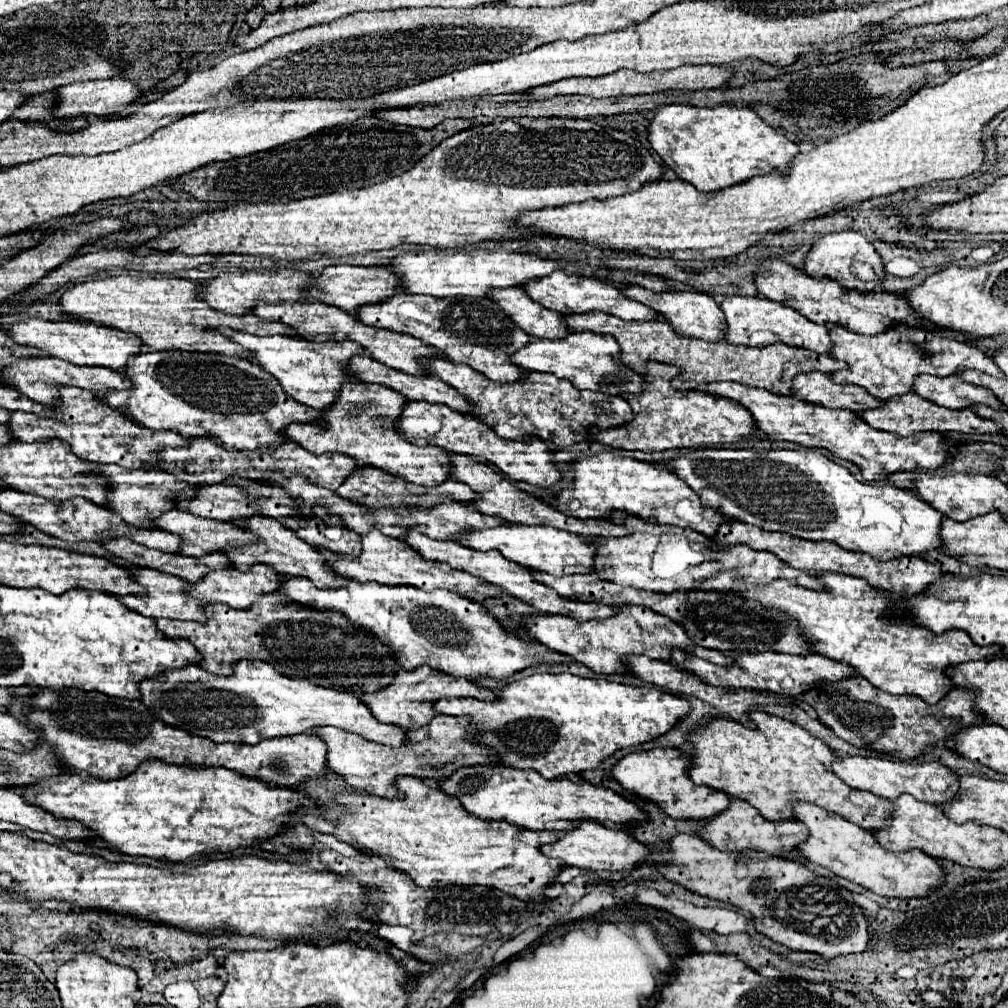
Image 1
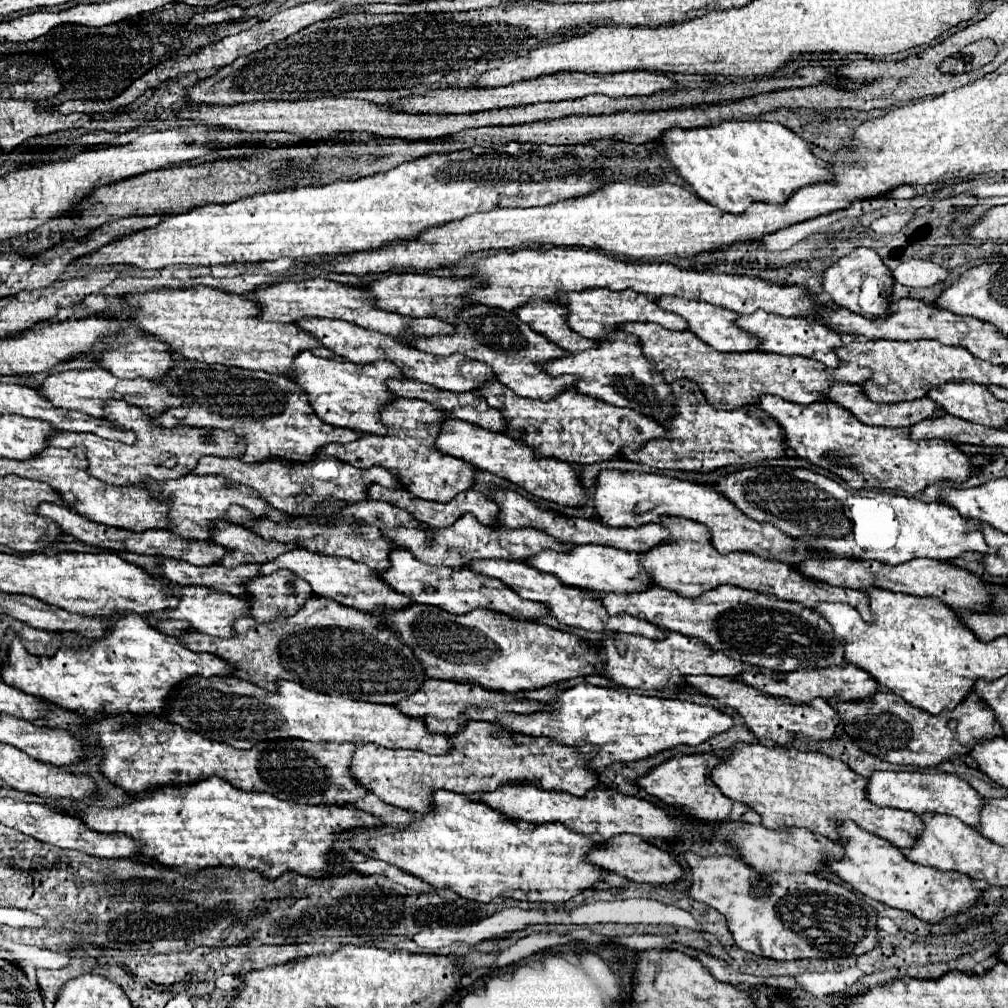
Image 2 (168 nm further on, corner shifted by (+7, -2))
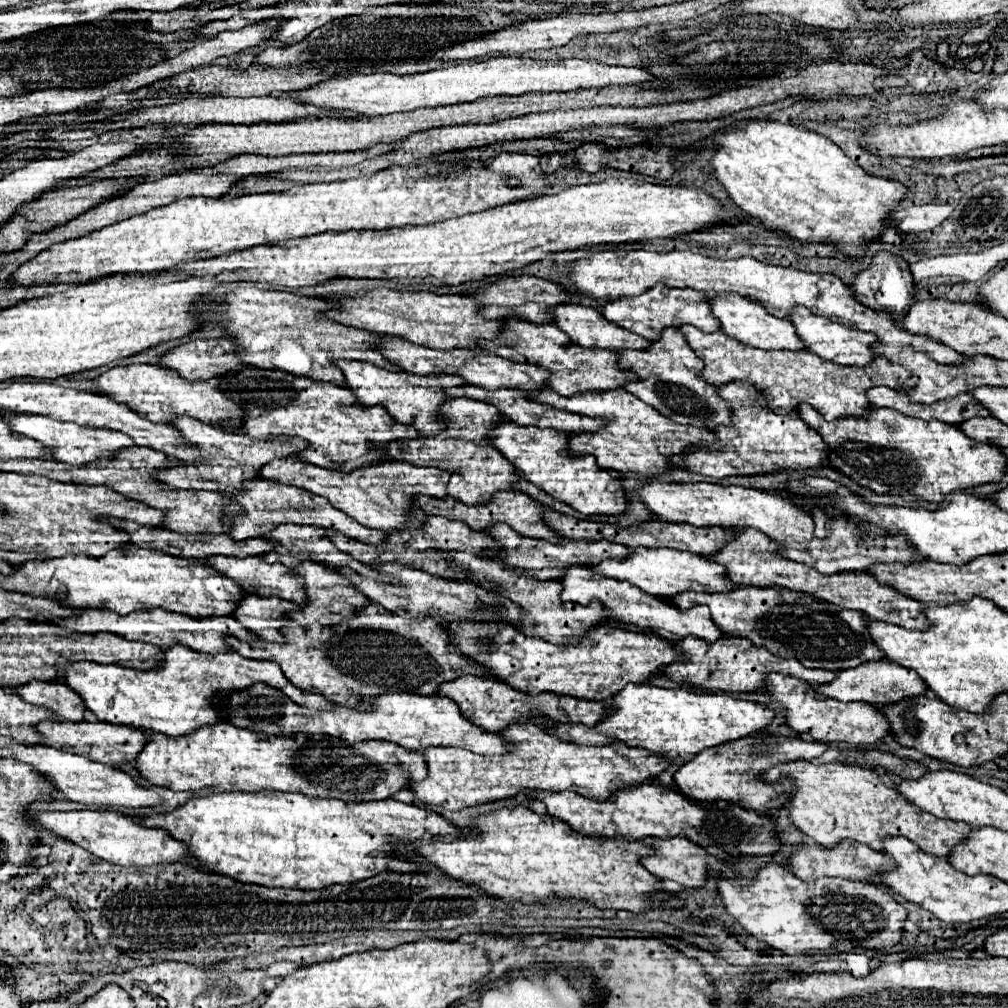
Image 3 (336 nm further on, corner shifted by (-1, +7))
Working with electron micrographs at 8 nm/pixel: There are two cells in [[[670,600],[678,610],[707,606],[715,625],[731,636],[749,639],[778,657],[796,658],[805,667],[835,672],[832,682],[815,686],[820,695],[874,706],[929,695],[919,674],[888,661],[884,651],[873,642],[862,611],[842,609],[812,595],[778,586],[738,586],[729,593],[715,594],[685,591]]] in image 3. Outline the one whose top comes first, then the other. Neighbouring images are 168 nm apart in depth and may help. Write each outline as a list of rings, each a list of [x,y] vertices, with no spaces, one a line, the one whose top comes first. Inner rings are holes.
[[[738,586],[729,593],[700,593],[696,591],[680,592],[670,599],[678,610],[689,610],[695,606],[707,606],[713,621],[721,630],[731,636],[749,639],[757,647],[766,649],[784,658],[796,658],[808,668],[826,669],[826,671],[843,671],[854,669],[868,661],[882,661],[886,659],[884,651],[873,642],[865,613],[862,611],[842,609],[834,603],[822,601],[812,595],[793,591],[784,587],[754,587]]]
[[[882,659],[882,661],[868,661],[854,669],[835,672],[832,682],[815,686],[820,695],[826,695],[841,702],[865,702],[874,706],[897,703],[898,700],[912,699],[920,695],[929,695],[925,682],[921,676],[898,663]]]

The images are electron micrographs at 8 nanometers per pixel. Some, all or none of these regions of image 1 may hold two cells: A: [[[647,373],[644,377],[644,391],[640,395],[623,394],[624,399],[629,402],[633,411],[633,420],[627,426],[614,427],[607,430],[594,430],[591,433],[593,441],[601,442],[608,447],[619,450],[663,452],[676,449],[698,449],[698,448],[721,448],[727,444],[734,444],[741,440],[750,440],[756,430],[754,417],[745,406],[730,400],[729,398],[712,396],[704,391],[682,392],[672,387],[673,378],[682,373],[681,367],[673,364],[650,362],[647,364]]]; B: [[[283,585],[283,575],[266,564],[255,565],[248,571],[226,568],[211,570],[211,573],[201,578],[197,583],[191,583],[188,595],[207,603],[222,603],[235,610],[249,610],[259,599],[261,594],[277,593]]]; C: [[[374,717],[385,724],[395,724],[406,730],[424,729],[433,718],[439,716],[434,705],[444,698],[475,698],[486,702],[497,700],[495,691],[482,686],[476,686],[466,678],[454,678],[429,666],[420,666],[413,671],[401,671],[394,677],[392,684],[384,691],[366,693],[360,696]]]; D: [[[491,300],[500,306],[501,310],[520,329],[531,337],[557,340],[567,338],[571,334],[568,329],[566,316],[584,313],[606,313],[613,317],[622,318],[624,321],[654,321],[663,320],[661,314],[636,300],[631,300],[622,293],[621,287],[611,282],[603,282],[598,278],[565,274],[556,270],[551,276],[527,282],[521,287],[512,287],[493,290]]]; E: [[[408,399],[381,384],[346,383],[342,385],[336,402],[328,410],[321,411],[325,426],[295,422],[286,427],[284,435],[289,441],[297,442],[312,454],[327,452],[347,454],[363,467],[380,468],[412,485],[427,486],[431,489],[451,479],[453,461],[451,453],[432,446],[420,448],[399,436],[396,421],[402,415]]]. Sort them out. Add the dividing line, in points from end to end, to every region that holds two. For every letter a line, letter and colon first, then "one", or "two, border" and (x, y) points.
A: one
B: one
C: one
D: two, border (520, 288), (535, 301), (565, 316)
E: one

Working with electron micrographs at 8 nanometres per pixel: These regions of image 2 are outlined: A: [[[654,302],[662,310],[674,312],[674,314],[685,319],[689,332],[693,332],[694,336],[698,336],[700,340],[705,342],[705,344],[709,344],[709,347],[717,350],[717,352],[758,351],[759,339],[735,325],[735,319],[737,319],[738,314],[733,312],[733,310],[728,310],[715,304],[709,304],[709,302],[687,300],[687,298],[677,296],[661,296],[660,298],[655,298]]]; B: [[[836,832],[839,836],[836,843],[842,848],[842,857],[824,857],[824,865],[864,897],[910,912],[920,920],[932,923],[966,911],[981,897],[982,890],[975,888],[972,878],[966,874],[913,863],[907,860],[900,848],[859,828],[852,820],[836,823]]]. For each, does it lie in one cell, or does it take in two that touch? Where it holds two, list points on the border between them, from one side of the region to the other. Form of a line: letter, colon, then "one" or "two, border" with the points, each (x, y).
A: one
B: one

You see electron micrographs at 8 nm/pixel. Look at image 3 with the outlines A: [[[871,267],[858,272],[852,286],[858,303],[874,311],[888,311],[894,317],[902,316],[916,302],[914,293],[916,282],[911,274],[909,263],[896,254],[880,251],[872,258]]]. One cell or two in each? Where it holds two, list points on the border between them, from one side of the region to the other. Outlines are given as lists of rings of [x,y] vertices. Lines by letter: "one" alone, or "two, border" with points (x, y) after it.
A: one

